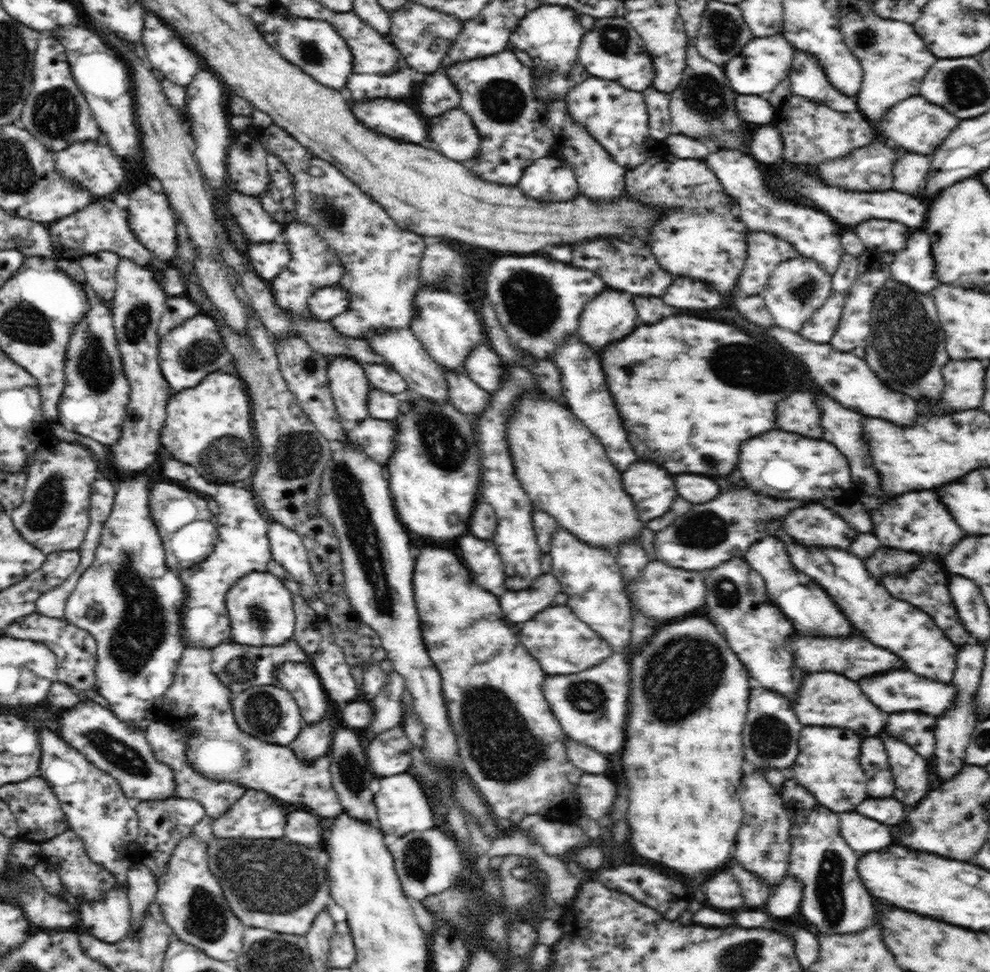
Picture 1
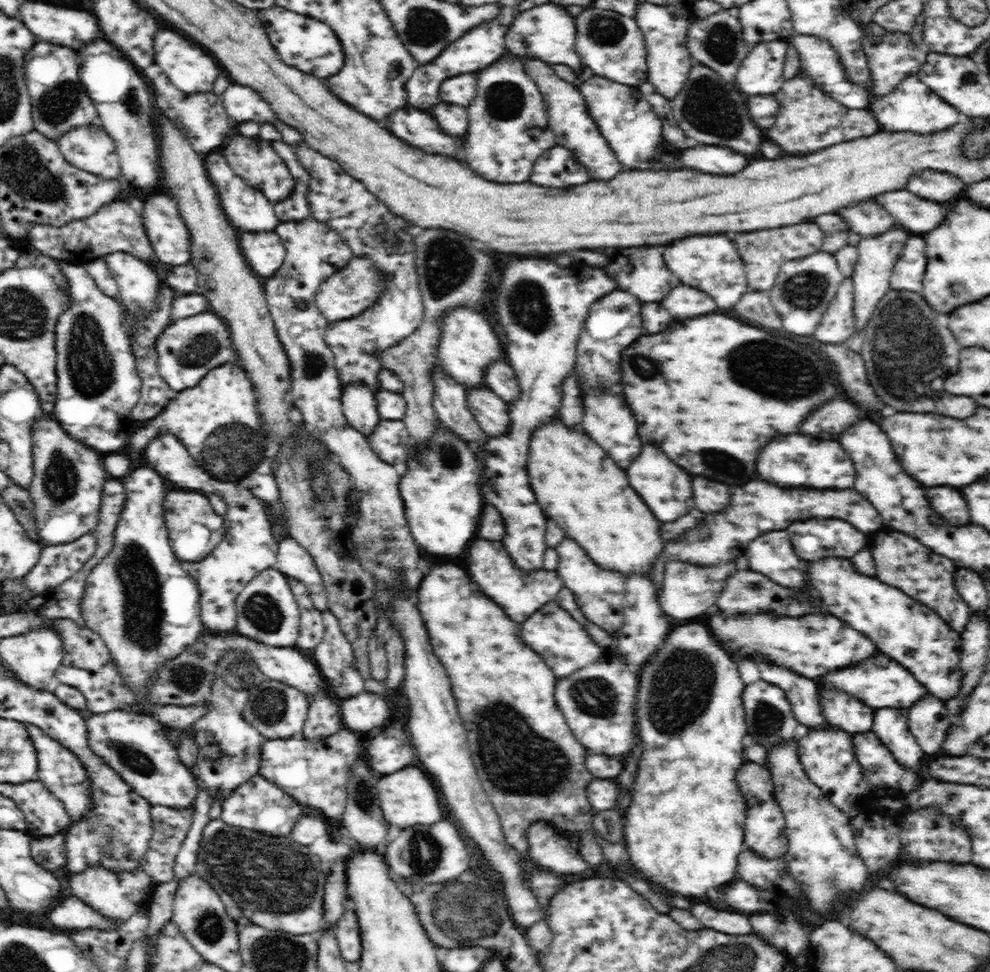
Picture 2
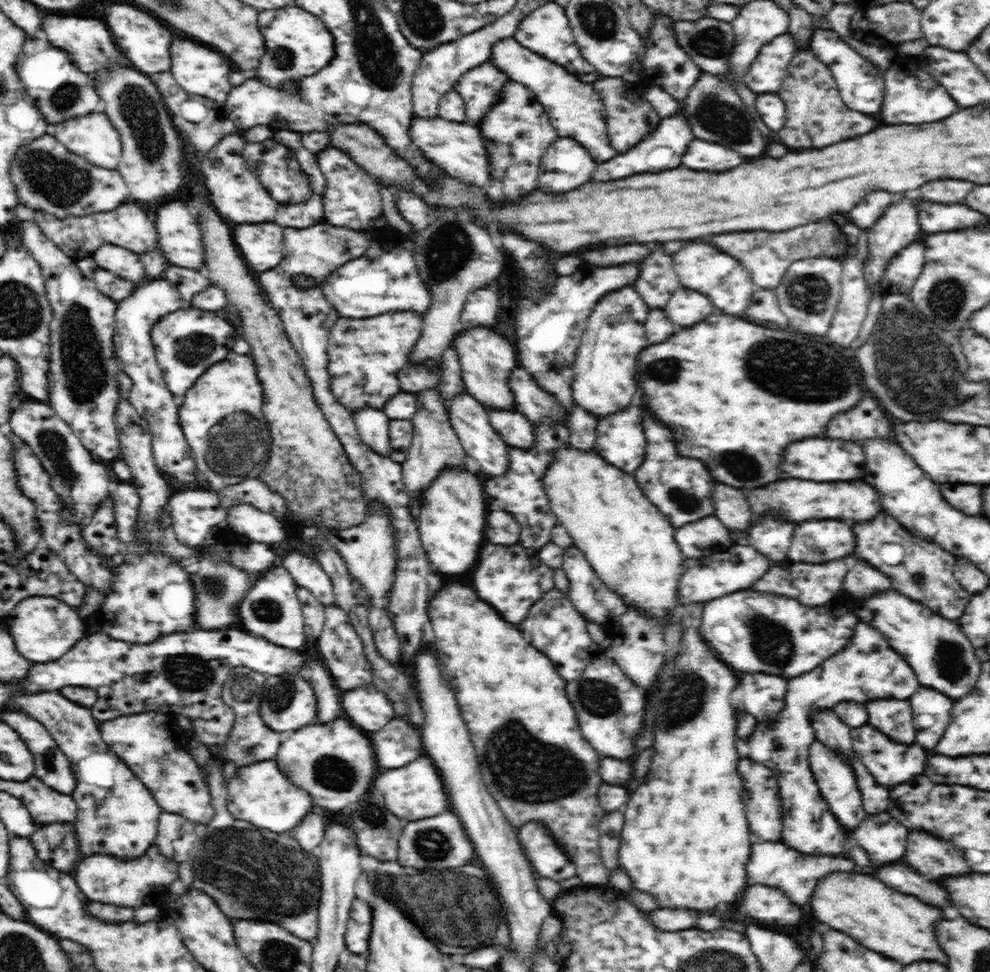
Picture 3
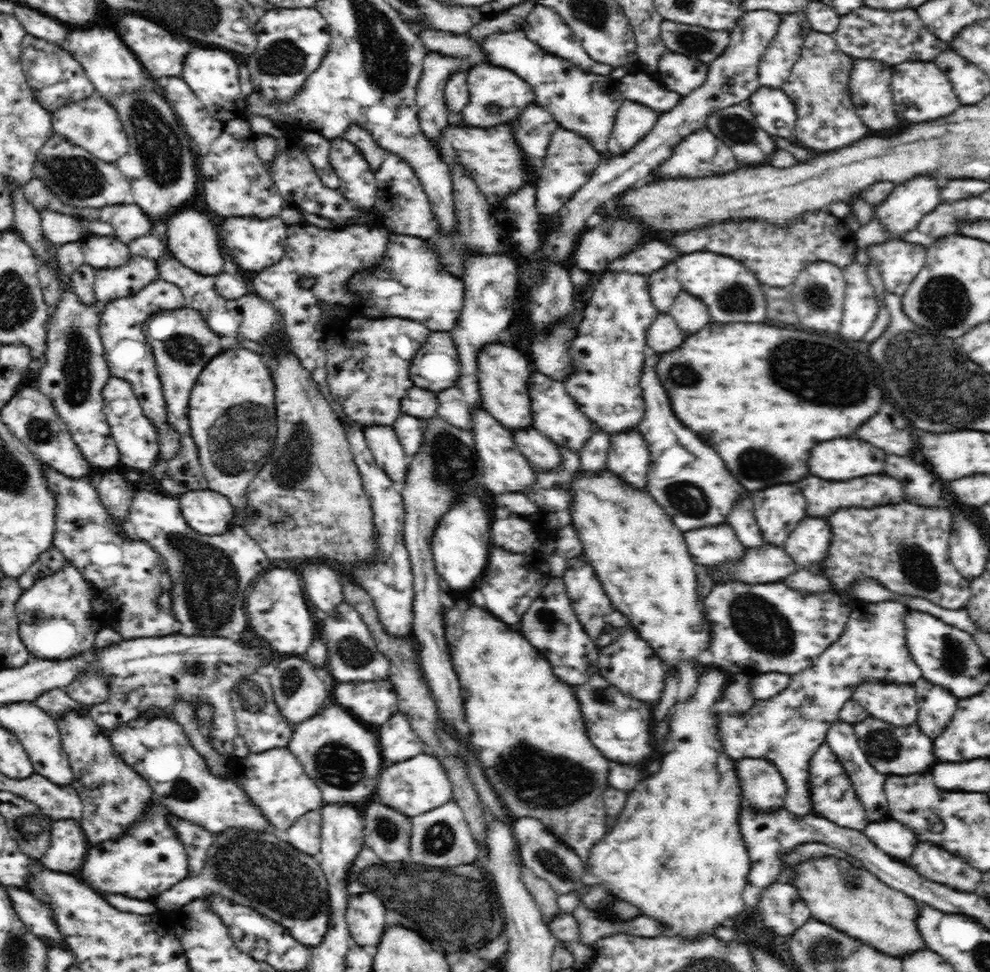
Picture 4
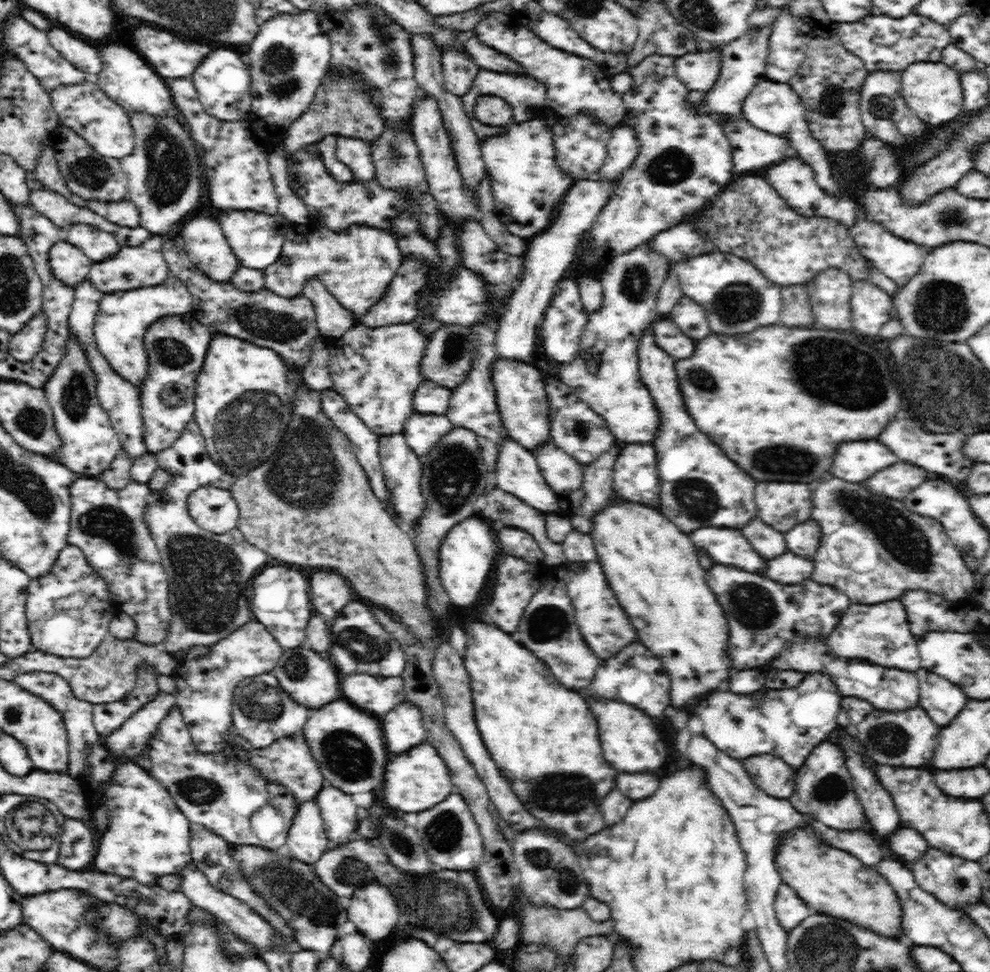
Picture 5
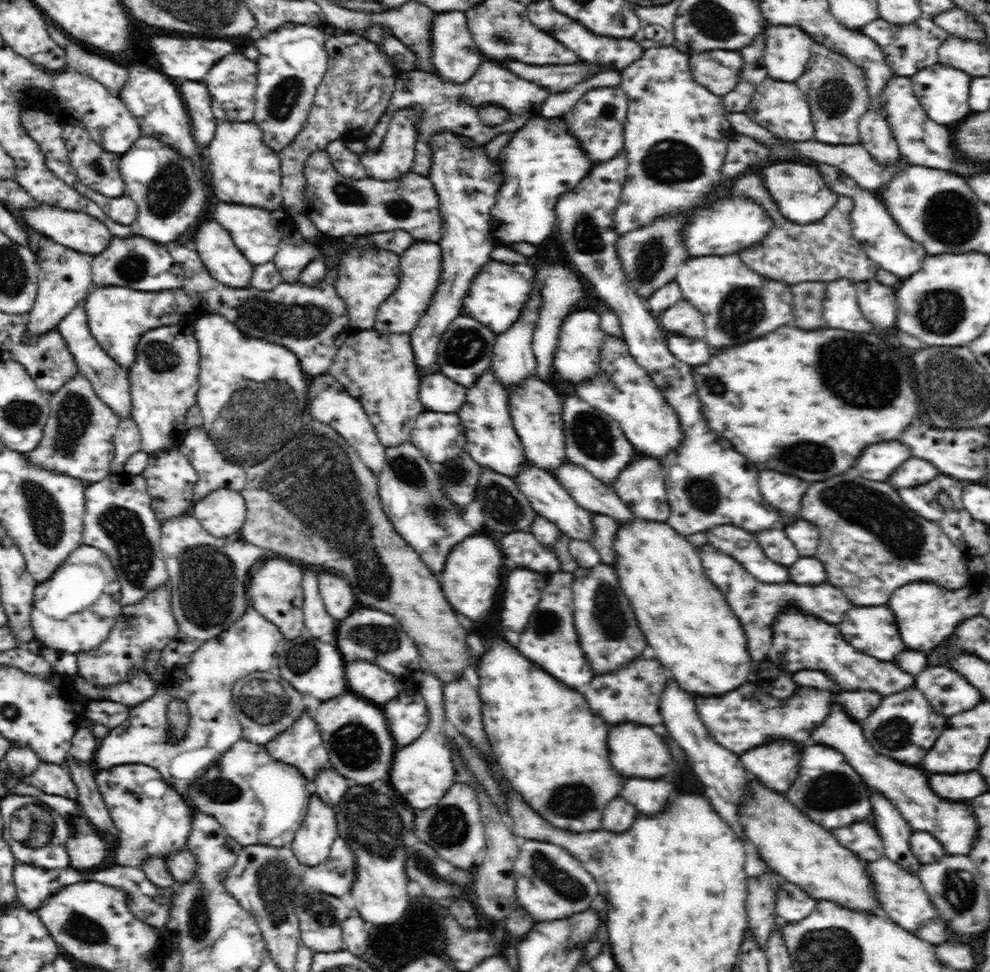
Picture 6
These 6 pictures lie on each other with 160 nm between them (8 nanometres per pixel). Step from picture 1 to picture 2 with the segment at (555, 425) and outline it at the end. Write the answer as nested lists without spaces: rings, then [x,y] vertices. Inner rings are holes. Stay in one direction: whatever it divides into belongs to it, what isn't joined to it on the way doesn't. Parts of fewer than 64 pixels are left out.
[[[558,420],[550,422],[550,426],[542,426],[542,430],[534,434],[534,446],[529,446],[530,462],[527,462],[526,470],[530,476],[530,486],[534,486],[538,504],[542,506],[547,518],[557,522],[566,536],[574,539],[600,569],[620,573],[622,576],[633,576],[632,572],[652,574],[652,562],[662,554],[664,544],[658,534],[660,522],[652,516],[640,496],[630,488],[626,472],[620,470],[612,462],[612,458],[606,458],[606,452],[582,432],[584,431],[578,432]]]

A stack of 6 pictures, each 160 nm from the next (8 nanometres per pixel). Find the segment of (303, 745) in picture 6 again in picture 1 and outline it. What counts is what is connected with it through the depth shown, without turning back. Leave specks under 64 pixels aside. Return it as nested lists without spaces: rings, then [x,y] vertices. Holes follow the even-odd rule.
[[[246,789],[245,794],[212,823],[212,833],[216,839],[282,838],[289,812],[282,802],[262,790]]]

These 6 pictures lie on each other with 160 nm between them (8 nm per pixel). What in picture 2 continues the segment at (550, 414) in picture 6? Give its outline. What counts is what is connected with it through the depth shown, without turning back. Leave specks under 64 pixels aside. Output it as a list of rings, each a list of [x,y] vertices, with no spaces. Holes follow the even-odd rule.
[[[472,308],[454,309],[445,316],[445,325],[441,326],[441,340],[438,345],[438,366],[448,373],[456,382],[466,388],[486,387],[485,368],[496,360],[505,358],[500,340],[488,320],[472,312]]]

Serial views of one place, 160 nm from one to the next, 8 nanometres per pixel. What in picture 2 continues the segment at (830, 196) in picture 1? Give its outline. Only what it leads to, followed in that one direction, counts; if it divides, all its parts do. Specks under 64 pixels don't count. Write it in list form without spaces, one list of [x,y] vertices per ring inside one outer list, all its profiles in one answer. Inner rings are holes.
[[[906,190],[882,194],[882,196],[872,199],[873,202],[882,202],[884,210],[890,212],[894,220],[907,229],[911,235],[922,236],[929,233],[944,221],[944,216],[948,214],[946,204],[922,200]]]

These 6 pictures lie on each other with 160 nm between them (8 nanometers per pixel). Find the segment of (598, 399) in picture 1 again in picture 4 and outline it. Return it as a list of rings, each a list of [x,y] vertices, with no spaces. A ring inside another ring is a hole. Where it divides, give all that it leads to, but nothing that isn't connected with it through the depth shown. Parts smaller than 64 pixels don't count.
[[[629,430],[624,434],[610,436],[610,448],[607,452],[607,469],[611,473],[618,474],[618,477],[624,478],[626,484],[631,488],[644,490],[648,482],[649,468],[651,465],[651,454],[649,446],[638,432]]]

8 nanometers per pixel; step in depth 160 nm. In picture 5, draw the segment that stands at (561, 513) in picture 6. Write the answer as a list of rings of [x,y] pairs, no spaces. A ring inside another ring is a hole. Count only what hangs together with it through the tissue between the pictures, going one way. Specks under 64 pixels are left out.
[[[506,437],[505,441],[501,442],[500,454],[497,456],[493,472],[496,475],[496,484],[500,490],[517,496],[543,514],[558,514],[561,498],[550,488],[542,476],[537,458],[510,437]]]

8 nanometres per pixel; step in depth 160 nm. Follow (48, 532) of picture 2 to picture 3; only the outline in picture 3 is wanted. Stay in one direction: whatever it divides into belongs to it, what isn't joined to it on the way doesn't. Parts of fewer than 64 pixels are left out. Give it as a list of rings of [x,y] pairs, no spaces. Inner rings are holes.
[[[24,398],[11,412],[8,421],[12,433],[20,437],[39,458],[49,478],[52,478],[53,489],[68,501],[64,521],[82,524],[87,522],[98,510],[98,504],[112,492],[115,480],[108,465],[96,460],[86,450],[81,440],[70,430],[70,426],[64,423],[48,403]]]

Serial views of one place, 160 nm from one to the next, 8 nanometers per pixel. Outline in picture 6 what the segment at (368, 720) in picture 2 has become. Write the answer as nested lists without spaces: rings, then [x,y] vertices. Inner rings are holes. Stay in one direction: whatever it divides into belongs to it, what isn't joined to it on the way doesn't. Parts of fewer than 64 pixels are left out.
[[[355,659],[345,662],[345,675],[350,690],[374,704],[386,704],[400,694],[396,686],[396,675],[392,675],[377,663],[368,659]]]

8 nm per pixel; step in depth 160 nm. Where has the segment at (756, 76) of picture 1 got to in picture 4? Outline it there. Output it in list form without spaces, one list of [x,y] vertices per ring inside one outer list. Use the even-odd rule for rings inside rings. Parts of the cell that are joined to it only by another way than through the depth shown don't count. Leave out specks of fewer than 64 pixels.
[[[804,12],[781,14],[777,33],[770,40],[758,65],[761,87],[780,88],[800,58],[807,34],[813,28]]]

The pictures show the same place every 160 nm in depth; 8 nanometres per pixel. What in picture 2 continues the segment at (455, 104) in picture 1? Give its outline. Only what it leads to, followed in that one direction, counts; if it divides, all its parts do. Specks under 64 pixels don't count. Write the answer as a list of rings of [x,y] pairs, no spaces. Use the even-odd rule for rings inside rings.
[[[477,71],[447,78],[440,88],[439,99],[458,106],[467,107],[477,96]]]

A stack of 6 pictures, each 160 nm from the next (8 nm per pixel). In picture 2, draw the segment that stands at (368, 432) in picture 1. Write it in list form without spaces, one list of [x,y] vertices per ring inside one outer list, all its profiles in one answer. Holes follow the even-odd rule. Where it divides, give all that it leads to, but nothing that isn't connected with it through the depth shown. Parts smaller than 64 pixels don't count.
[[[381,420],[370,436],[365,436],[382,462],[400,463],[409,457],[410,436],[402,420]]]

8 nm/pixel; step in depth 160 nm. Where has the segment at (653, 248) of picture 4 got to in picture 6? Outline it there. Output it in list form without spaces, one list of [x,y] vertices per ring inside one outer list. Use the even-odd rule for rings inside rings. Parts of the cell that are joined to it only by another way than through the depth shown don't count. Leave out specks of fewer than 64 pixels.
[[[728,196],[714,204],[712,208],[700,209],[693,214],[694,220],[685,226],[685,246],[688,246],[689,256],[726,256],[750,248],[758,244],[772,228],[772,218],[764,212],[751,198],[745,196]]]

